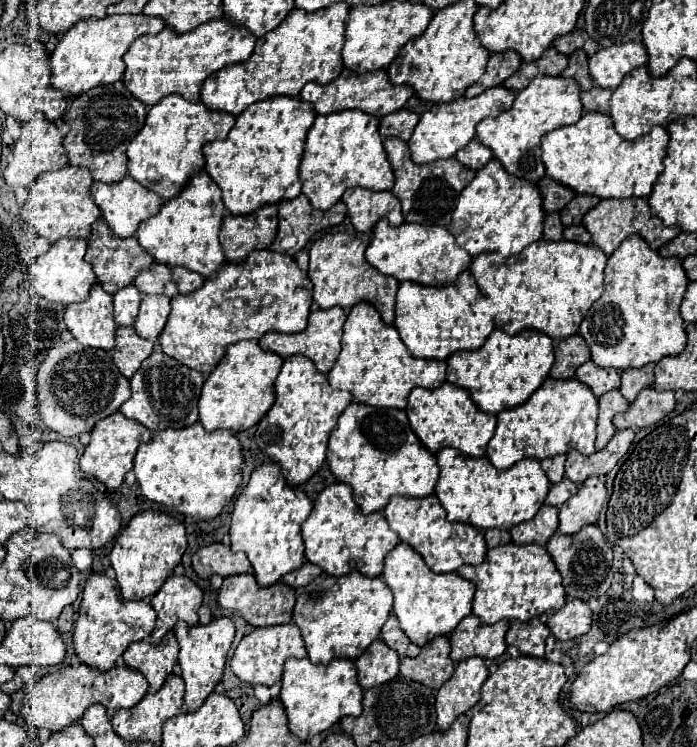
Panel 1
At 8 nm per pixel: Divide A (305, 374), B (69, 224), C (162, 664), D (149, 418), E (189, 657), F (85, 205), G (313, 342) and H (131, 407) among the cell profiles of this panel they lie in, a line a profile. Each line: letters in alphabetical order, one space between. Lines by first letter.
A
B F
C
D H
E
G

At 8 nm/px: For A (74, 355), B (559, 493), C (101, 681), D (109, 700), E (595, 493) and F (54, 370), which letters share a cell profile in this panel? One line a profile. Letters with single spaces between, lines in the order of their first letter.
A F
B
C D
E

